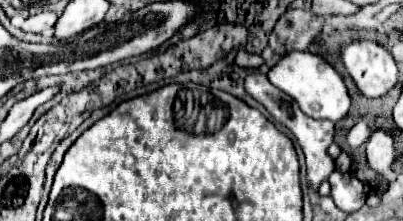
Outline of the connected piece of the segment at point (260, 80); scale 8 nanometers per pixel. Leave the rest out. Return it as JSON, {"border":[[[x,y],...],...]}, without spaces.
{"border":[[[248,73],[244,79],[244,87],[246,87],[248,95],[252,95],[258,103],[262,103],[268,109],[268,113],[278,123],[288,127],[292,131],[292,135],[298,139],[298,143],[304,151],[304,157],[306,157],[306,165],[308,165],[308,185],[310,185],[310,189],[318,191],[320,183],[324,179],[328,179],[328,175],[336,169],[332,157],[328,155],[328,147],[334,141],[334,123],[332,121],[316,121],[316,119],[304,115],[302,109],[296,105],[296,101],[292,101],[292,97],[288,97],[280,89],[272,87],[272,83],[268,81],[268,77],[264,73]]]}

